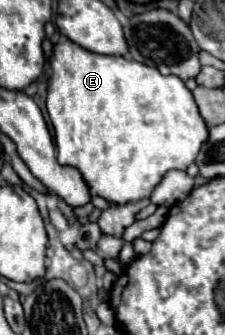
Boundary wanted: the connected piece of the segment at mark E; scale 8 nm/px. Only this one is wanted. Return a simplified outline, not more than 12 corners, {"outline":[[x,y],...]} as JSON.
{"outline":[[53,48],[59,164],[149,198],[209,138],[179,76]]}

